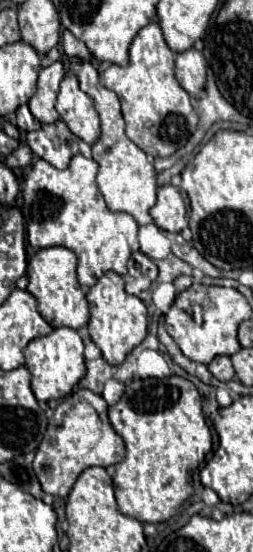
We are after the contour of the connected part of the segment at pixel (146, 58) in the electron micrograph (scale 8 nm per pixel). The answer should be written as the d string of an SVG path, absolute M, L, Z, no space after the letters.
M150 23L134 37L128 67L108 65L100 75L100 83L106 89L112 89L122 103L126 135L152 157L170 157L188 141L198 125L198 115L190 103L190 95L174 77L174 59L176 53L166 45L158 23Z

